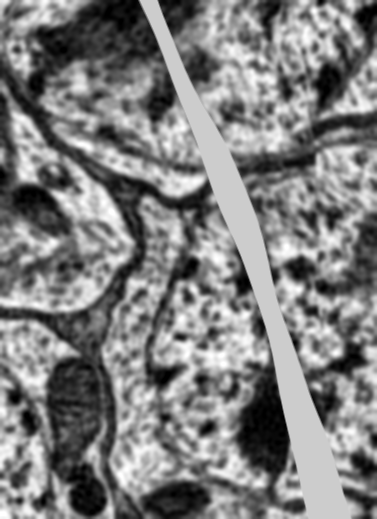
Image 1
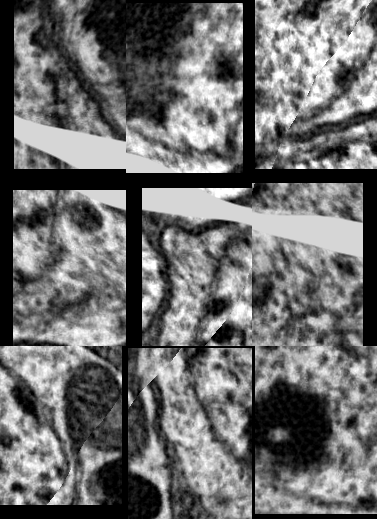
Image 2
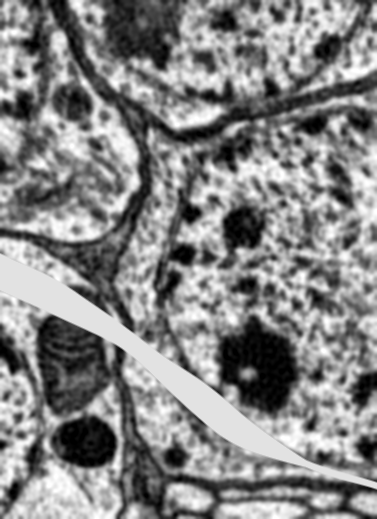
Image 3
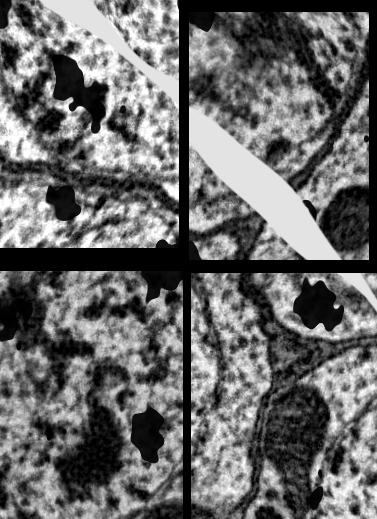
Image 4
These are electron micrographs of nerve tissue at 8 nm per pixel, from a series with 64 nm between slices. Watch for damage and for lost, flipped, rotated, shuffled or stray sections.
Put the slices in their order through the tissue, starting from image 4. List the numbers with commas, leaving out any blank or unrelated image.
4, 1, 3, 2

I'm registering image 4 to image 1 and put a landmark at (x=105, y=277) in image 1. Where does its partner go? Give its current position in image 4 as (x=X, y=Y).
(x=273, y=307)

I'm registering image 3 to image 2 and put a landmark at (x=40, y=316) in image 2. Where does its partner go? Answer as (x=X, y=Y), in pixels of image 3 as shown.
(x=19, y=206)

